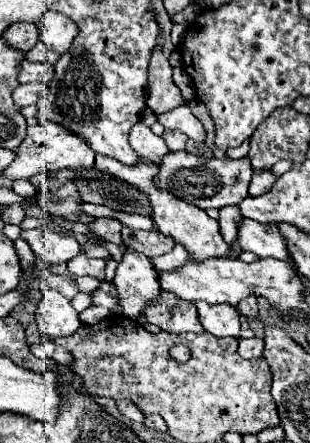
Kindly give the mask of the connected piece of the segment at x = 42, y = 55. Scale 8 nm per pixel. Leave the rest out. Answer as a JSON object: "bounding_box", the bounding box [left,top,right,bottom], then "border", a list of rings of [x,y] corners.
{"bounding_box":[26,42,60,64],"border":[[[38,42],[30,52],[26,52],[26,56],[28,56],[28,60],[34,60],[34,62],[46,62],[46,64],[54,64],[54,62],[60,58],[60,54],[48,50],[42,42]]]}

